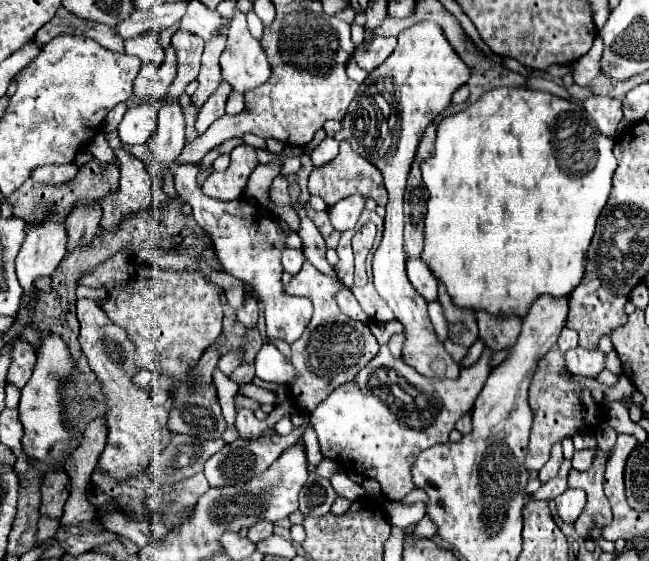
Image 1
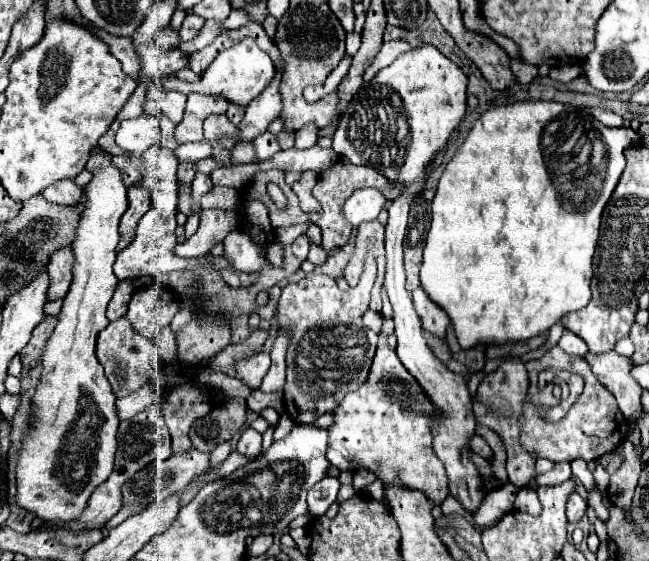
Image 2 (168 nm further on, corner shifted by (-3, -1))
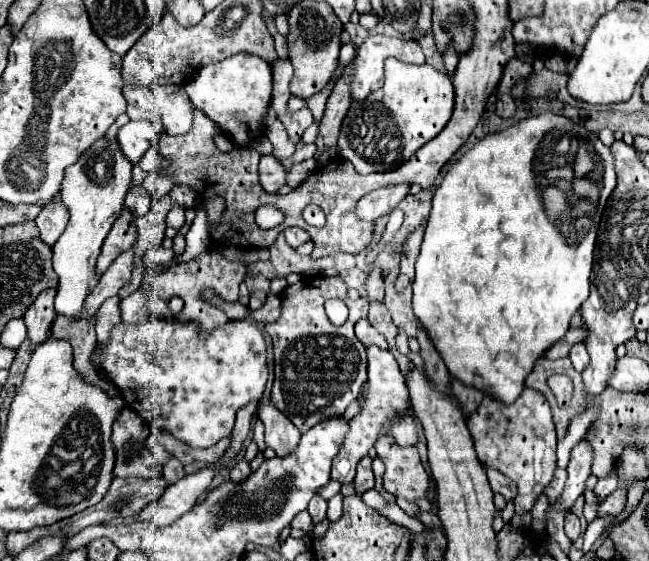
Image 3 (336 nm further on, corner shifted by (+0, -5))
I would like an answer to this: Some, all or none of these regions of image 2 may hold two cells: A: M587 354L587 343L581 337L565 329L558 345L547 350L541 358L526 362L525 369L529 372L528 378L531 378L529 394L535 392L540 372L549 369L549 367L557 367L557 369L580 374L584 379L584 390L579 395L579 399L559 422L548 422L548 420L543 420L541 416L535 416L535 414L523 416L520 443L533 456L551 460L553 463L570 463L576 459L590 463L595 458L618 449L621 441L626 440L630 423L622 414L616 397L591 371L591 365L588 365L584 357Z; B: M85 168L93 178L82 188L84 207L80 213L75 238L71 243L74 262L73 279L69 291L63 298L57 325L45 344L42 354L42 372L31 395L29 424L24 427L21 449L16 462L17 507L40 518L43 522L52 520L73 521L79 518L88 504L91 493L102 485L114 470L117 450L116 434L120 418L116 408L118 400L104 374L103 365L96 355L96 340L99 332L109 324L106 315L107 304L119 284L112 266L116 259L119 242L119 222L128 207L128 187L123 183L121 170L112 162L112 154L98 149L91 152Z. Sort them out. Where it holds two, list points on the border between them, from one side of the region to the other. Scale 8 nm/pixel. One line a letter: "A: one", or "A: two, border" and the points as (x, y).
A: two, border (557, 345), (567, 353), (583, 357)
B: one

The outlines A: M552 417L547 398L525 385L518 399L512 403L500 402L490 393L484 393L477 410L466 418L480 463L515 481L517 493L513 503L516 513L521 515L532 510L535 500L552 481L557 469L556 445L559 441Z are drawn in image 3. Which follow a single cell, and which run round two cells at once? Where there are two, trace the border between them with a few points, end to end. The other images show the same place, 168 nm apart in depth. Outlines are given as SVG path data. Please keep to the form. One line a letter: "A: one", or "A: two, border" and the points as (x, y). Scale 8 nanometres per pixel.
A: one

